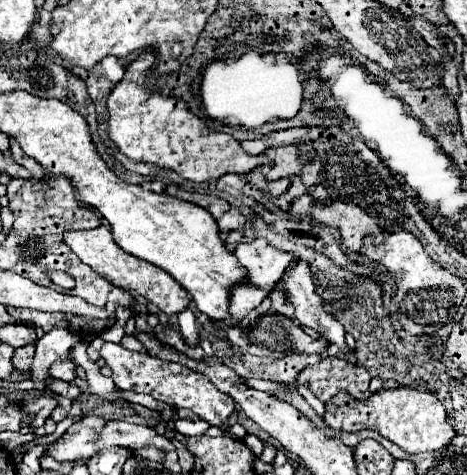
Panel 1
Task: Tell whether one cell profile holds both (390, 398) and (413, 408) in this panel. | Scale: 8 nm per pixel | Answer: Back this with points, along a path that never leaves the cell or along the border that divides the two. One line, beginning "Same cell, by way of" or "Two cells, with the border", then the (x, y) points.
Same cell, by way of (398, 412)

